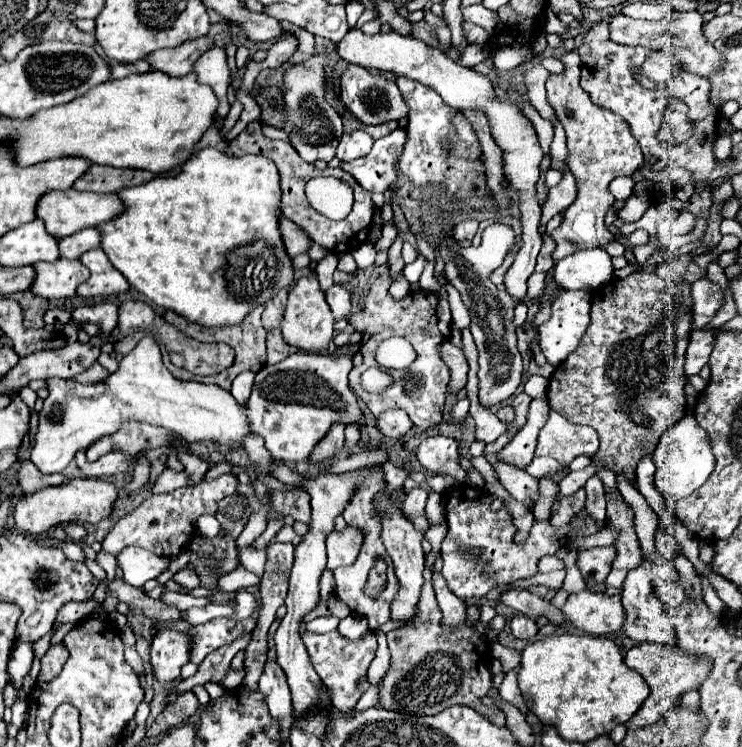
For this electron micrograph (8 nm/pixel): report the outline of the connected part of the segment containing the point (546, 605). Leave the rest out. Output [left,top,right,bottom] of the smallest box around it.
[500,589,566,625]

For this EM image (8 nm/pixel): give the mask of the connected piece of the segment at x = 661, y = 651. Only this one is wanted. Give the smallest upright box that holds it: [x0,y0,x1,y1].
[624,643,712,731]

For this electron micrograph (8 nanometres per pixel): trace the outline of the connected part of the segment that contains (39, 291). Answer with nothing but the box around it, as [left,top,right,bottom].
[30,259,88,299]

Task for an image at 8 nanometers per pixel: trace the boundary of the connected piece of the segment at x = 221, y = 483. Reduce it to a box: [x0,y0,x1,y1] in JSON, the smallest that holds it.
[102,473,236,557]

